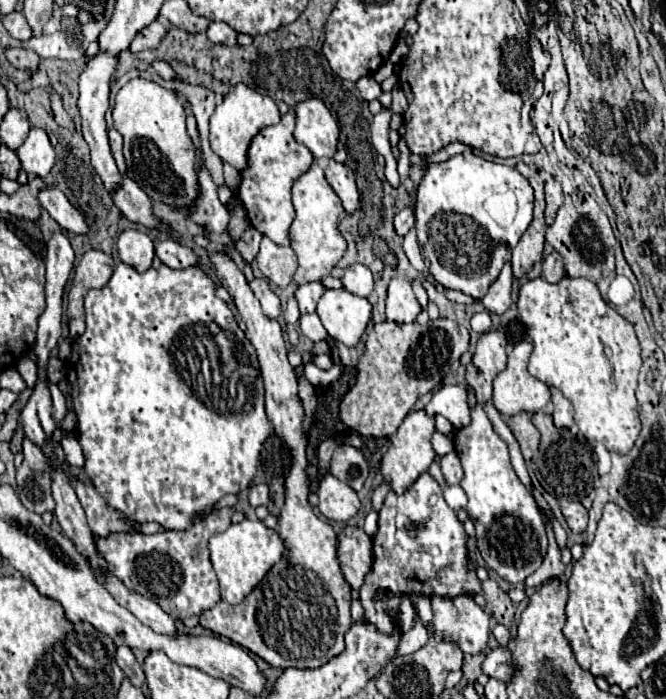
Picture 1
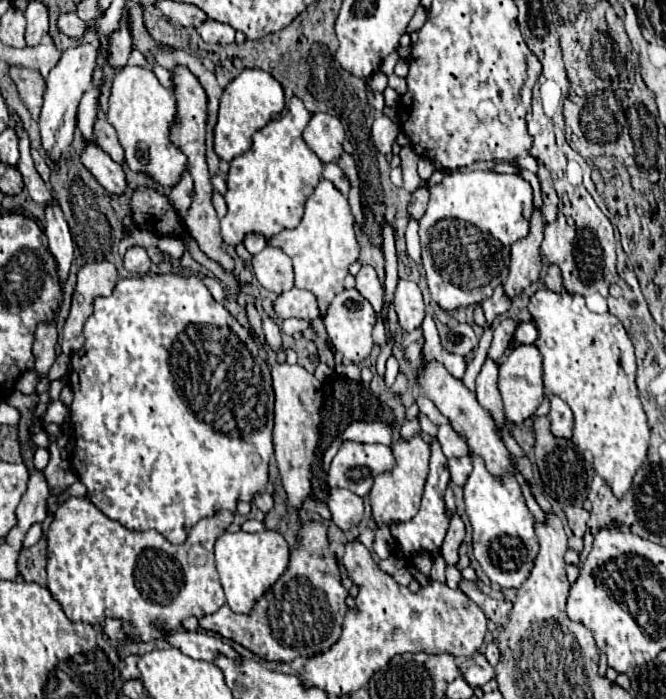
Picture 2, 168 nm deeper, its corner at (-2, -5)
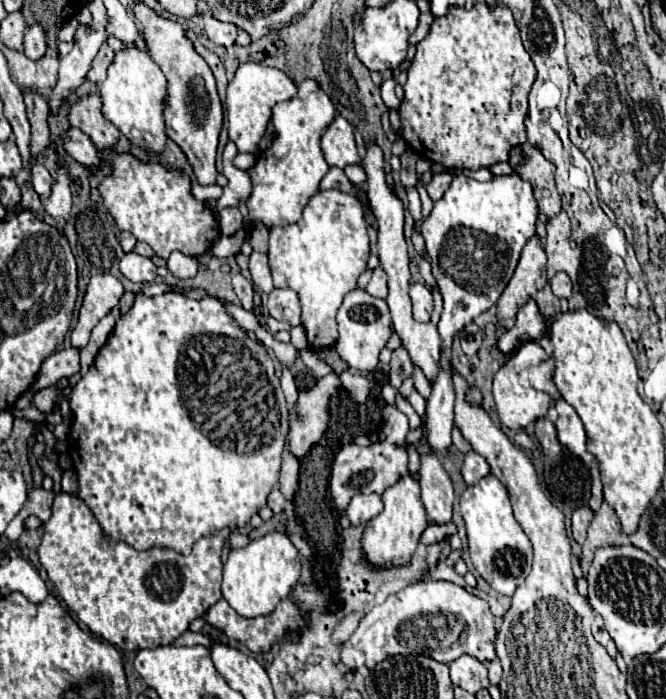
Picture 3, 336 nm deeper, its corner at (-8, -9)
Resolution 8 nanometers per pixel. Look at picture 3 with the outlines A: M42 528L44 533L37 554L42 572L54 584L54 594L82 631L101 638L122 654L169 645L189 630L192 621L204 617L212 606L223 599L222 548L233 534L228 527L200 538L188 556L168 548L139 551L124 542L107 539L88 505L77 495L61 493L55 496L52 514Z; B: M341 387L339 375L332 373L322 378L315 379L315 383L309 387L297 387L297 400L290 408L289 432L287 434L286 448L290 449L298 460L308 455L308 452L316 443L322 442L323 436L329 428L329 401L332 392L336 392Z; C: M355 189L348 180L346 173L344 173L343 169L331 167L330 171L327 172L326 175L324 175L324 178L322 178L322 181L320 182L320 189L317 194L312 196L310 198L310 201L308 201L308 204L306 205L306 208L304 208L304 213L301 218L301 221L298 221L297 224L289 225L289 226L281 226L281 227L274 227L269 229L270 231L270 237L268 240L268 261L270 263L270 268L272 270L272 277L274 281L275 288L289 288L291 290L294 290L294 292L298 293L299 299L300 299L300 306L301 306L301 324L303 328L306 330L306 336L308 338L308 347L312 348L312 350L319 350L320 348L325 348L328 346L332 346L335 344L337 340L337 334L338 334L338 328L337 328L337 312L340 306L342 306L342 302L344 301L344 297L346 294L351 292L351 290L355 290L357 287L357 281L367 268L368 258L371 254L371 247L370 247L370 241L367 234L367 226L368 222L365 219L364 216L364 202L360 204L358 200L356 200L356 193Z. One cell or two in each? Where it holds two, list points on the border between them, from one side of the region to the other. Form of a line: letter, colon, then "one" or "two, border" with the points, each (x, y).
A: one
B: one
C: two, border (320, 189), (337, 188), (353, 193)

